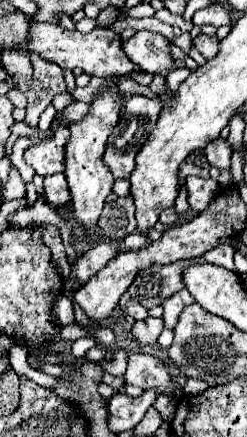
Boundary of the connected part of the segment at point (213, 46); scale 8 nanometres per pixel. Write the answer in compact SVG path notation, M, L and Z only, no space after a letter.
M197 34L195 38L193 38L193 46L207 58L207 60L211 60L211 58L215 58L217 56L217 52L219 52L219 38L217 36L207 36L207 34Z

